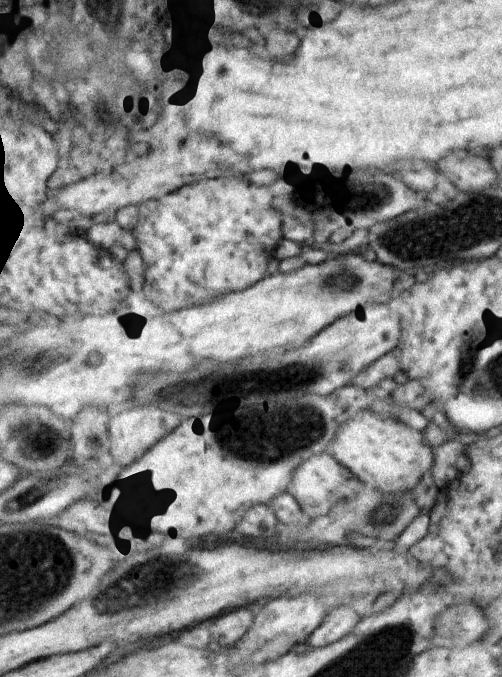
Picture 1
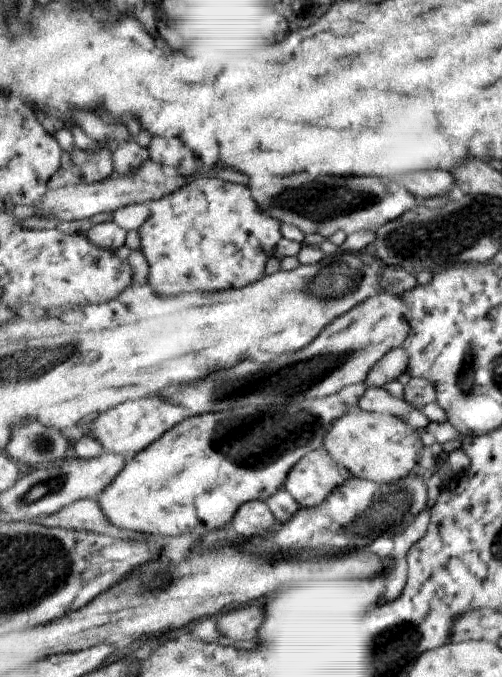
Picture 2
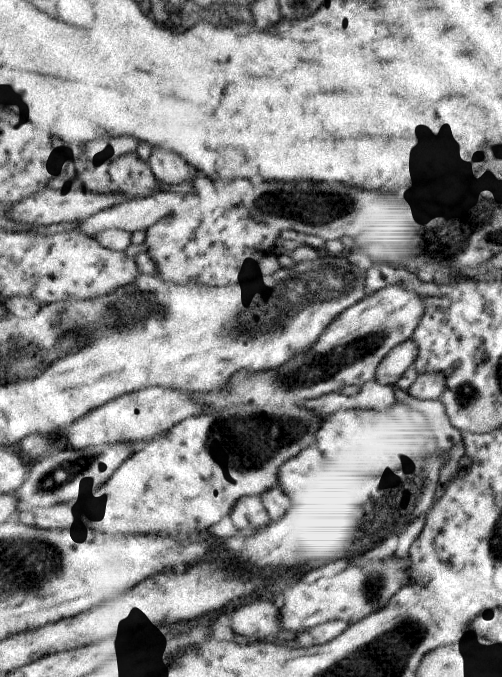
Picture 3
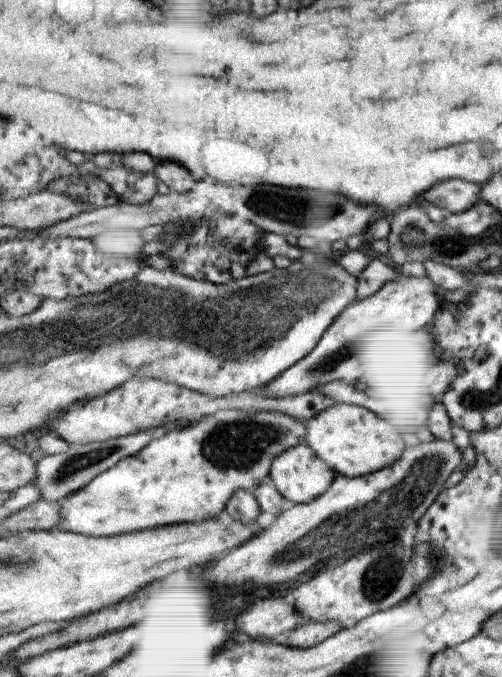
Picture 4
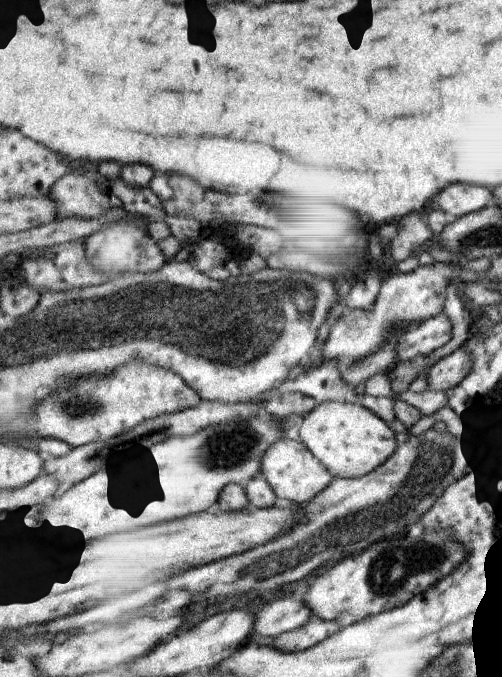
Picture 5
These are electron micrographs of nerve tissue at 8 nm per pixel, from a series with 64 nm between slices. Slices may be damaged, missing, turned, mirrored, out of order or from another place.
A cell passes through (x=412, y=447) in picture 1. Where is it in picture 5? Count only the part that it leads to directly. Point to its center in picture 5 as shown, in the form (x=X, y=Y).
(x=352, y=441)

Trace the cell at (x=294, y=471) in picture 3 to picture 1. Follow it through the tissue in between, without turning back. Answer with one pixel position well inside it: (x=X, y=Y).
(x=322, y=484)

